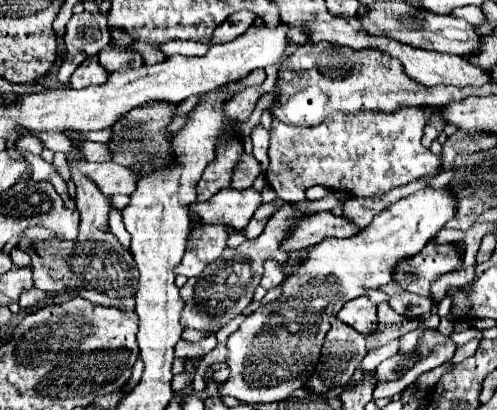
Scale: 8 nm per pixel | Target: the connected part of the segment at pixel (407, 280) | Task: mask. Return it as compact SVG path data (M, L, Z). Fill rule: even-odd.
M427 243L421 249L421 253L403 261L395 269L395 279L403 285L403 289L417 293L417 295L431 297L431 291L429 291L431 281L443 273L449 273L453 269L461 269L459 257L461 257L459 251L451 245L437 245L435 247L433 243Z

